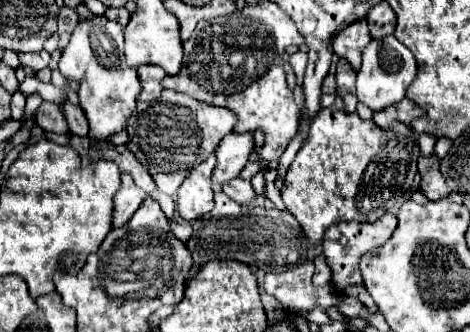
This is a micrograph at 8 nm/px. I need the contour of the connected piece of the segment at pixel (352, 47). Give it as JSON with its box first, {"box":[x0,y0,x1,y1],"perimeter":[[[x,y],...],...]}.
{"box":[333,18,371,70],"perimeter":[[[361,18],[353,22],[353,26],[343,28],[335,38],[333,38],[333,52],[339,58],[345,58],[355,70],[361,66],[361,52],[369,44],[371,34],[367,28],[367,20]]]}

